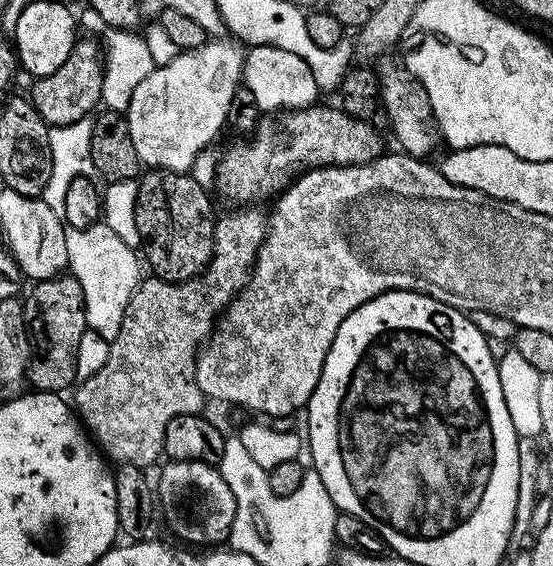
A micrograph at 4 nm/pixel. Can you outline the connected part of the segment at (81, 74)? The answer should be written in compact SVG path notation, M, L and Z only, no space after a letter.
M95 39L76 40L69 59L53 71L53 75L34 78L34 85L29 90L29 100L35 105L41 119L51 127L68 125L90 118L102 102L102 77L104 70L104 50Z

